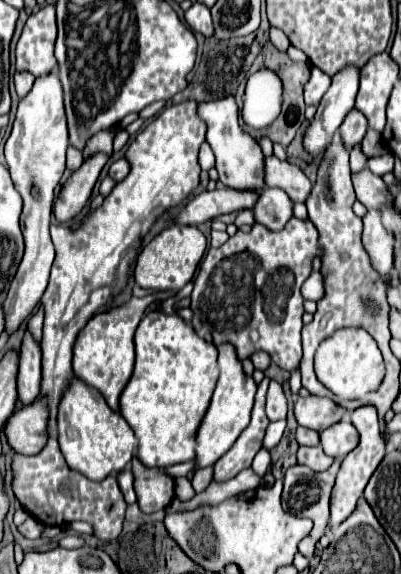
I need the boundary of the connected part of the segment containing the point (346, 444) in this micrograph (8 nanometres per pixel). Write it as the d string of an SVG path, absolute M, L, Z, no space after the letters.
M348 418L340 420L338 424L332 424L320 432L320 446L324 454L332 458L342 458L350 450L354 450L358 444L358 432L352 428L352 422Z

